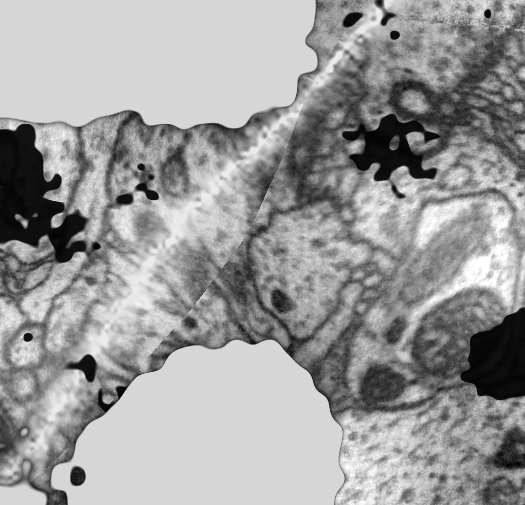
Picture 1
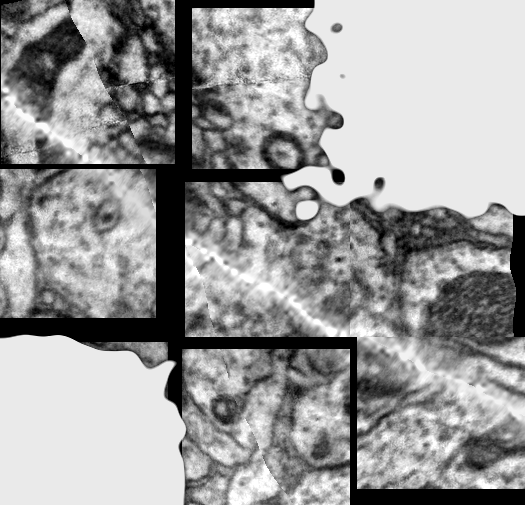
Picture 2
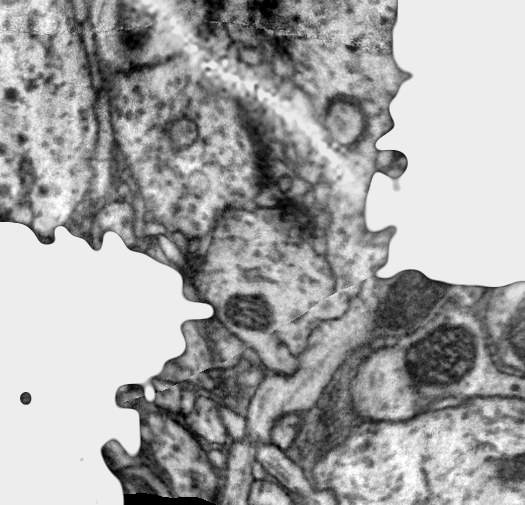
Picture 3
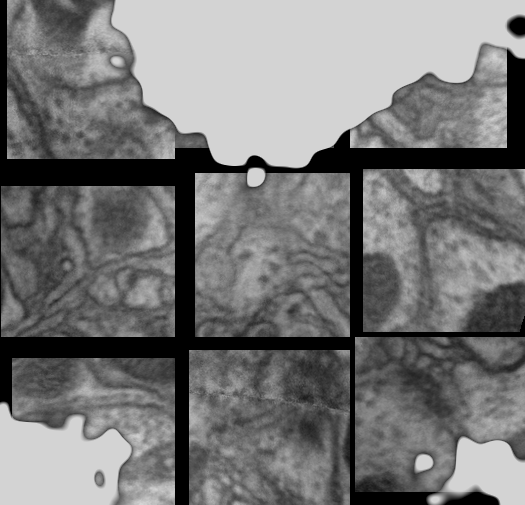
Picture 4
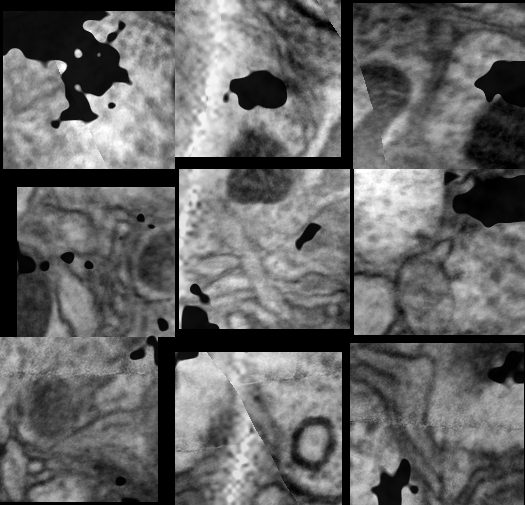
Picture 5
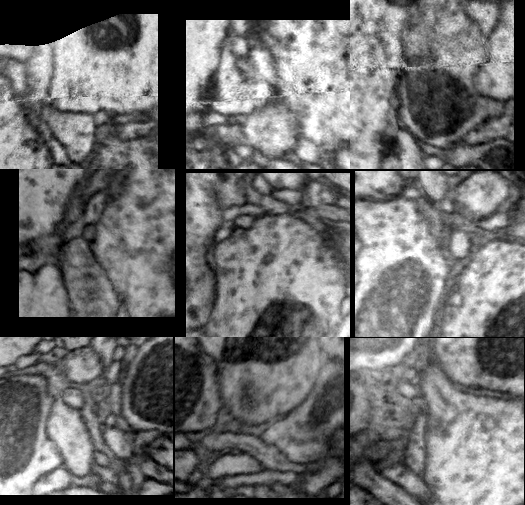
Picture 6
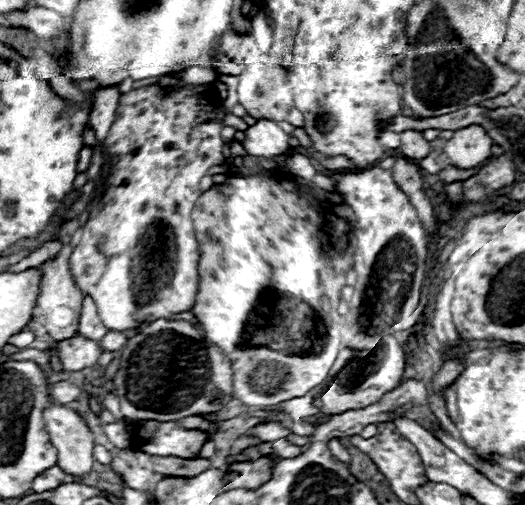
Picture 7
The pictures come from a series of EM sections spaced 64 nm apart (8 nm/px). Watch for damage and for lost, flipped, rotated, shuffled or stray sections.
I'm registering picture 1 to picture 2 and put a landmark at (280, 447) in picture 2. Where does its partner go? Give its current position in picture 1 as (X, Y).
(337, 383)

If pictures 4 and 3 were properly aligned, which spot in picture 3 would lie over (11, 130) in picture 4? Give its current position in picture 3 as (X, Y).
(81, 105)

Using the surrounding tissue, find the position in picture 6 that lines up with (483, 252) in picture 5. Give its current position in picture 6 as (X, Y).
(130, 235)

